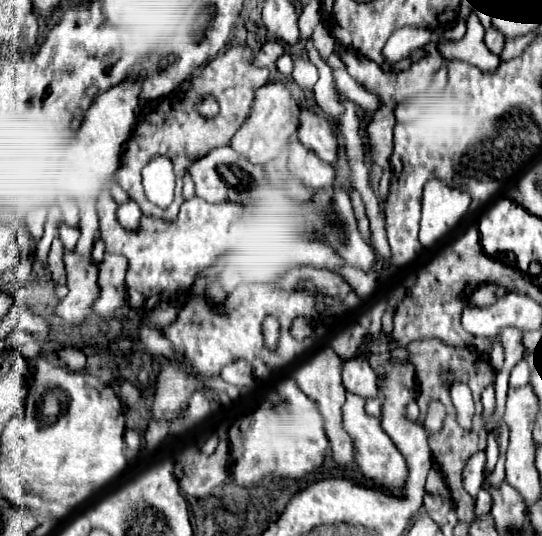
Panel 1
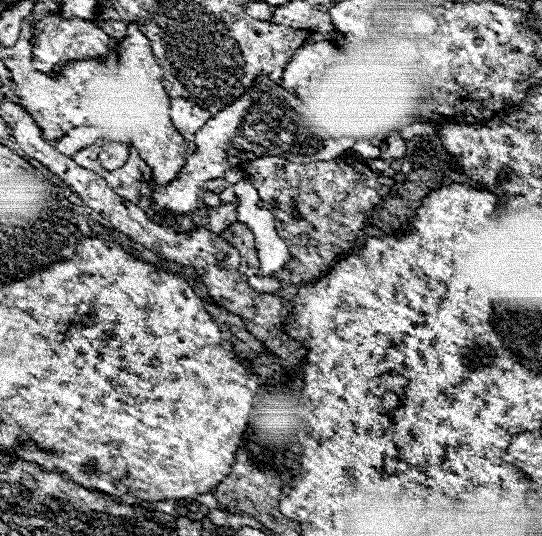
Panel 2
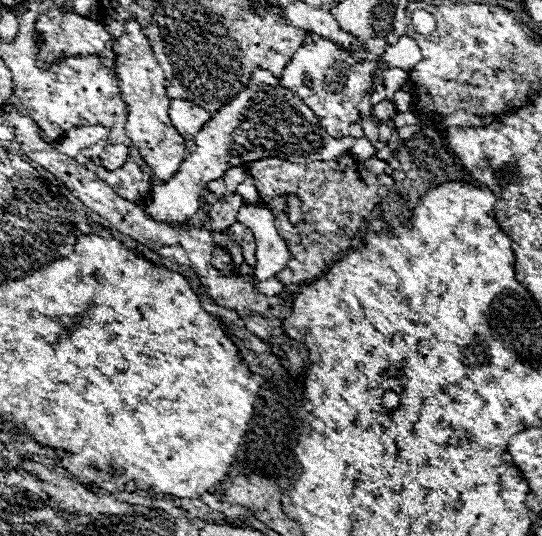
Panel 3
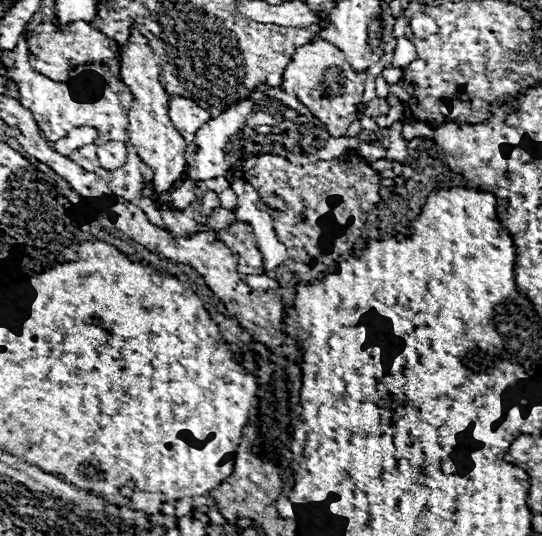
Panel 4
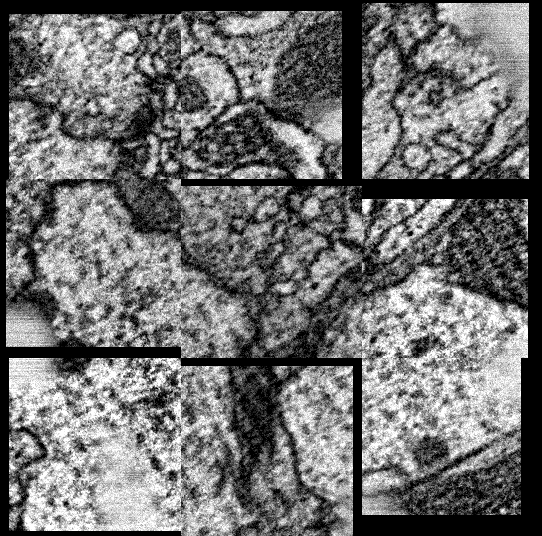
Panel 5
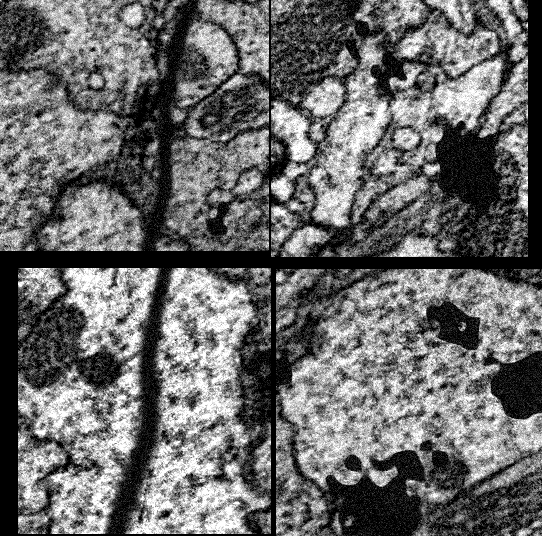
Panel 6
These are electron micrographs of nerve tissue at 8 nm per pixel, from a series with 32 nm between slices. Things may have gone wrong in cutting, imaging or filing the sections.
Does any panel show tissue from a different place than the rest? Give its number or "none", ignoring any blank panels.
1

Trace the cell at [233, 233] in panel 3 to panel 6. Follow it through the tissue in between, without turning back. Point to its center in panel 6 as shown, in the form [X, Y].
[179, 171]

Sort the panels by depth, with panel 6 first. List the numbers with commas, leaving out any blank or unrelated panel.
6, 5, 4, 2, 3

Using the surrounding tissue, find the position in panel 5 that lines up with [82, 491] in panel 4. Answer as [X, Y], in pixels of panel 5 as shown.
[438, 470]

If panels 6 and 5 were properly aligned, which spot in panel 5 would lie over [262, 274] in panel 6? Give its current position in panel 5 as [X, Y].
[260, 287]

